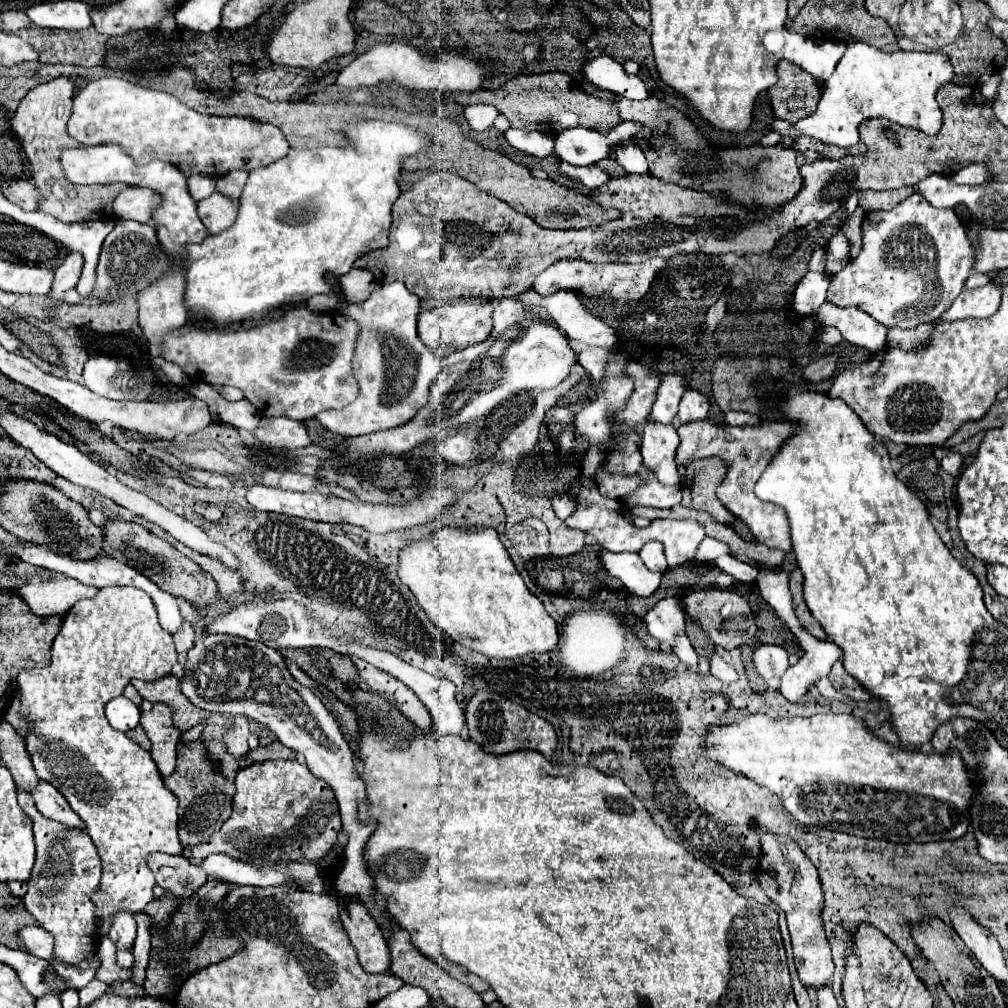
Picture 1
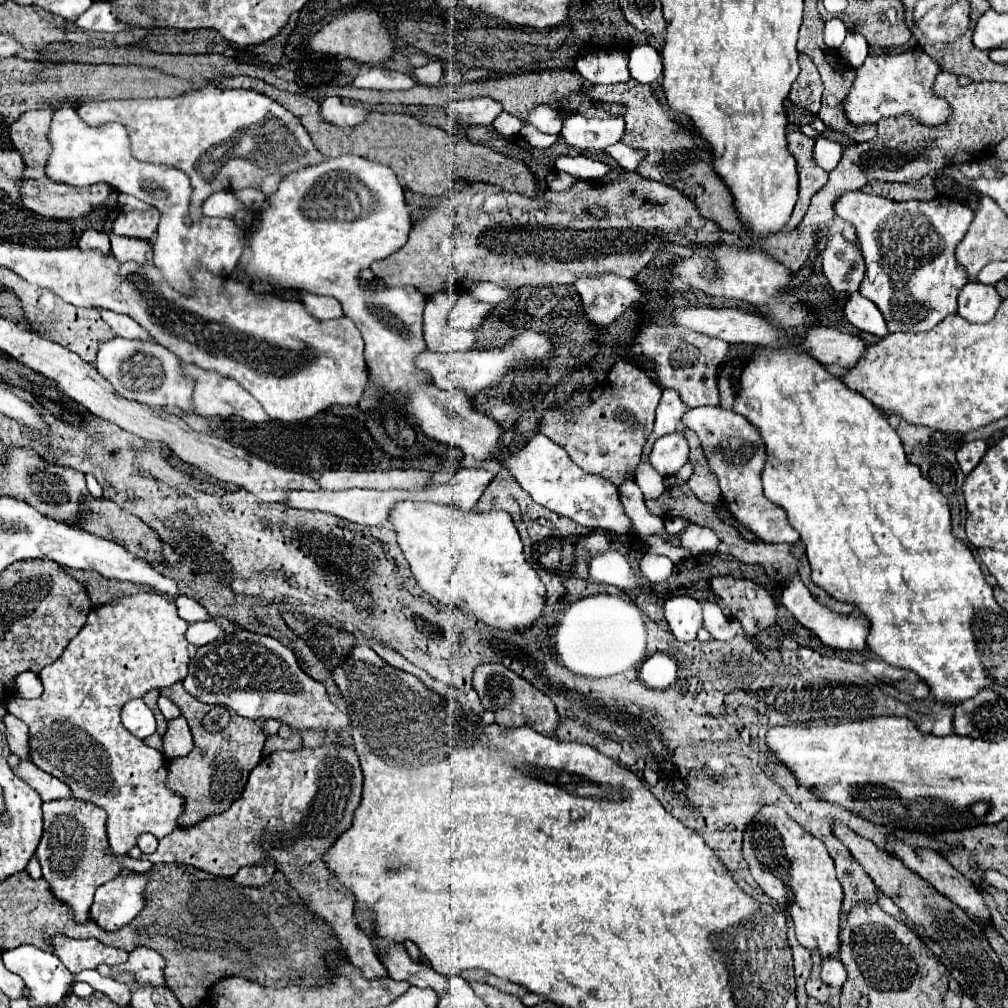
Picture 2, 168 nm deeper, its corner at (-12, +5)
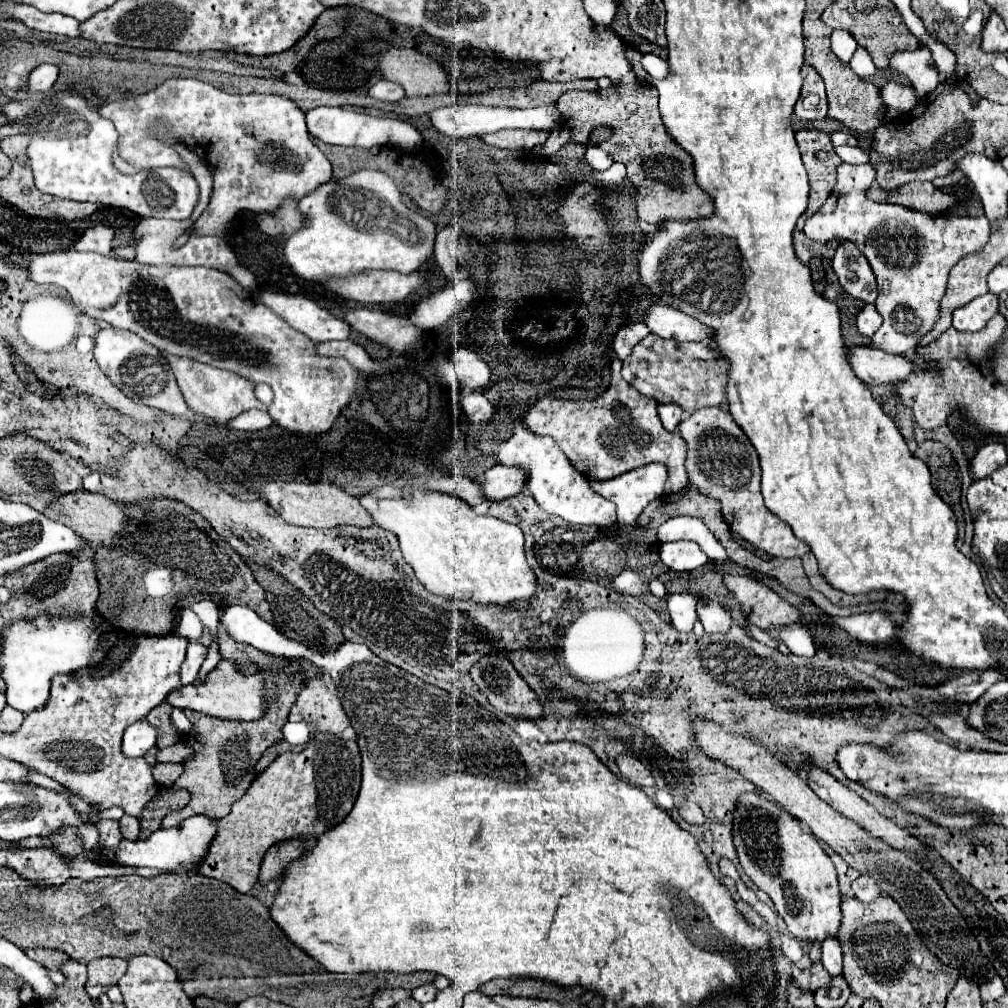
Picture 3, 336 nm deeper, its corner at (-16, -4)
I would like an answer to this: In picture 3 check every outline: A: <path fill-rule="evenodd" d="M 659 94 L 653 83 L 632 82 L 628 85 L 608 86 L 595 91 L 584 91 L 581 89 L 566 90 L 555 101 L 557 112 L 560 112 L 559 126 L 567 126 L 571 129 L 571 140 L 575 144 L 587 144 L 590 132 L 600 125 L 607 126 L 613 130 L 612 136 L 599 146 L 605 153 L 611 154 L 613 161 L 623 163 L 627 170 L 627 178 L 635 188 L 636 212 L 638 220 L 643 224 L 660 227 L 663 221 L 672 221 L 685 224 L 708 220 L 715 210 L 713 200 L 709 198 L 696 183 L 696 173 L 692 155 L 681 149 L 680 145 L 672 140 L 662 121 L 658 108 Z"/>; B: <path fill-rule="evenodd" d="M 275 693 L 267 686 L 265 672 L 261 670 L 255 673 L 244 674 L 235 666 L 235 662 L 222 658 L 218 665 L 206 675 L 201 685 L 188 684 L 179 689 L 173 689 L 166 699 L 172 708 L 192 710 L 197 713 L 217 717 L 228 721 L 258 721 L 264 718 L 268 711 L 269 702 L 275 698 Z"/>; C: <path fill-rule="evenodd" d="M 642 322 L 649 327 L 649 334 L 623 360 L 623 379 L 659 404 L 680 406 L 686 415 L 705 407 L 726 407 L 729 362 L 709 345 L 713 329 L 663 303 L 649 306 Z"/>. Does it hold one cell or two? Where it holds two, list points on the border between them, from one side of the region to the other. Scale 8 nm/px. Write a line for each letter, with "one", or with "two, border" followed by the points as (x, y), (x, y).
A: one
B: one
C: two, border (649, 332), (651, 331), (663, 338), (708, 342)

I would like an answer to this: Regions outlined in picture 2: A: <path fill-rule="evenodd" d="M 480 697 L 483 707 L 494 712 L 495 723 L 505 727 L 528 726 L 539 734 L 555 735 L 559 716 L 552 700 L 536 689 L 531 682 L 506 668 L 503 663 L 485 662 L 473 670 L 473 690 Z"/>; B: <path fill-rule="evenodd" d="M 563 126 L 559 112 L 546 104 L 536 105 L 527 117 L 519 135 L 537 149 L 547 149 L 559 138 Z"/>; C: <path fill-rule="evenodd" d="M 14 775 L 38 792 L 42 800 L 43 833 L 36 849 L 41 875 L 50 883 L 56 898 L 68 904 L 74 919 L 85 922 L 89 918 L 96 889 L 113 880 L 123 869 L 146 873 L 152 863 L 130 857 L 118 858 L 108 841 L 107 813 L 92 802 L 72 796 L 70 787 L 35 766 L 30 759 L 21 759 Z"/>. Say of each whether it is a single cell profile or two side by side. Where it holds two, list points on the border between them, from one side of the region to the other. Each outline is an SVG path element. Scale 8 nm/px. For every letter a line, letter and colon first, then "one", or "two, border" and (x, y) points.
A: one
B: two, border (525, 123), (527, 122), (546, 133), (558, 135)
C: two, border (71, 796), (52, 799), (43, 803)

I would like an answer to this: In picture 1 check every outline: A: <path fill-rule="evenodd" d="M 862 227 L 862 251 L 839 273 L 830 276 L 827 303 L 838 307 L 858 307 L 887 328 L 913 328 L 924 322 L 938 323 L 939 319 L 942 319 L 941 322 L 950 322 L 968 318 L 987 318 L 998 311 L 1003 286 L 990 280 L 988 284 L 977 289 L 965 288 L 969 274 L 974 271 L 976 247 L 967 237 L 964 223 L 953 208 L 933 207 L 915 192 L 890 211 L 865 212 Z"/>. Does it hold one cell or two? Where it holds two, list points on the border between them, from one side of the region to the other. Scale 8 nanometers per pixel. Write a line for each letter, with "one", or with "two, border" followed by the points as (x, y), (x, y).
A: two, border (964, 287), (950, 303), (939, 318)

